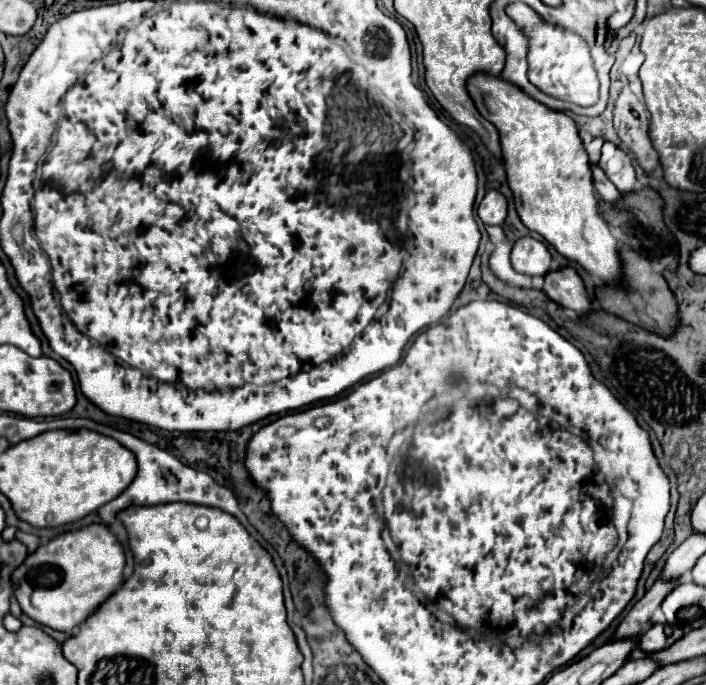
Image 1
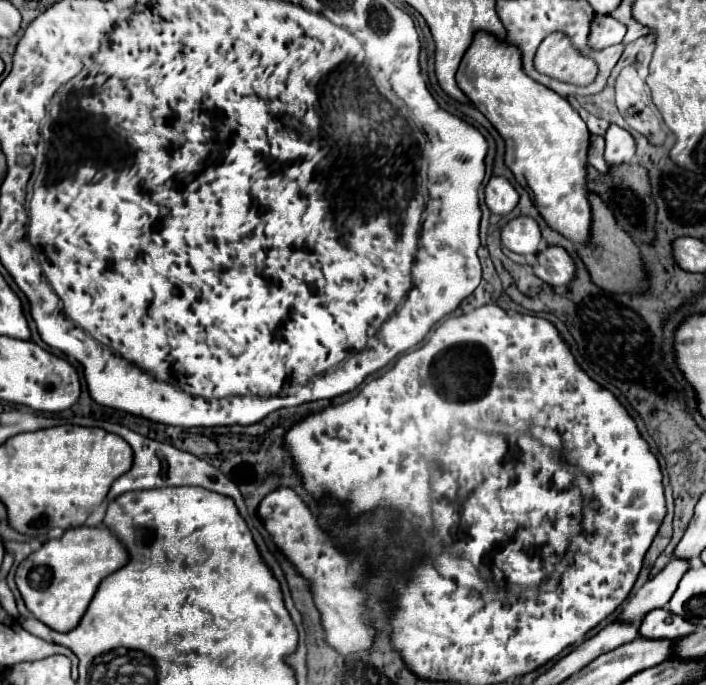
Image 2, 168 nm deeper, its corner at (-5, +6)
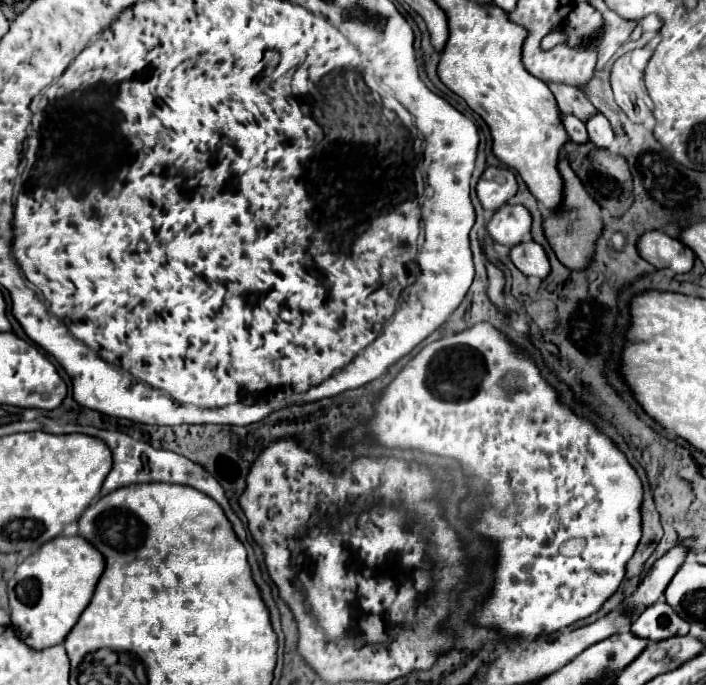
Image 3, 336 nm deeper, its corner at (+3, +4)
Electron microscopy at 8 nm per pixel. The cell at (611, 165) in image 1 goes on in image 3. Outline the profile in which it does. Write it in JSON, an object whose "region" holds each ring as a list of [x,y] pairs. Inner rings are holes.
{"region":[[[594,114],[588,120],[586,128],[590,134],[590,142],[594,142],[598,148],[610,148],[610,144],[614,142],[614,130],[602,114]]]}

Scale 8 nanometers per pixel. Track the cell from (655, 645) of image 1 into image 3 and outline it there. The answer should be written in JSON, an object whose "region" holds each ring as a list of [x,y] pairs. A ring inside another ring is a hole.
{"region":[[[656,602],[650,608],[646,608],[634,622],[632,632],[640,638],[658,642],[666,640],[670,636],[684,636],[690,632],[690,624],[682,620],[668,604]]]}

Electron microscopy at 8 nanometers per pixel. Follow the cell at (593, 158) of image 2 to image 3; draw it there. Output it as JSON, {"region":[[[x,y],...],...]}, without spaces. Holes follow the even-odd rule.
{"region":[[[562,114],[562,122],[566,126],[566,132],[570,136],[572,142],[576,144],[586,144],[590,138],[588,138],[588,132],[586,132],[586,124],[580,122],[576,116],[568,116],[568,114]]]}

